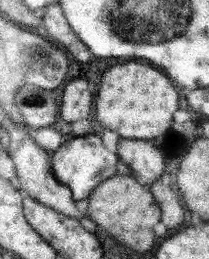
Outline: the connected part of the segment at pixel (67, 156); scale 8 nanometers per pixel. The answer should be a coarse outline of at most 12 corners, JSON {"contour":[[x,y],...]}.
{"contour":[[97,134],[70,136],[52,154],[76,201],[116,175],[118,154]]}

